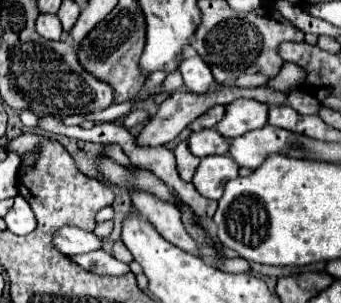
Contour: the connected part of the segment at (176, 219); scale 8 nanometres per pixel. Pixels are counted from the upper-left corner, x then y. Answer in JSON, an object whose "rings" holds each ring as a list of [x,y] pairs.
{"rings":[[[132,191],[132,207],[148,221],[154,225],[154,229],[172,245],[198,255],[198,245],[194,239],[186,233],[184,223],[180,219],[180,211],[176,205],[160,201],[152,193],[142,193],[142,191]]]}

